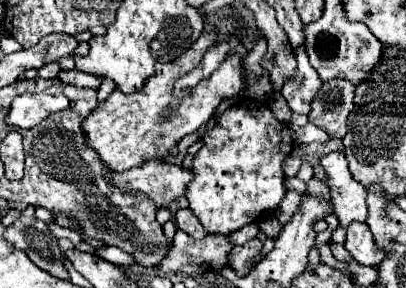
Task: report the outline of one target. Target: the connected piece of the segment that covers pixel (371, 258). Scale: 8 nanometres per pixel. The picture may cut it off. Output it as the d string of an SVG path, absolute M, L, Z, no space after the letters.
M351 223L347 227L345 249L361 263L361 265L377 265L385 253L377 249L373 233L369 231L367 223Z

